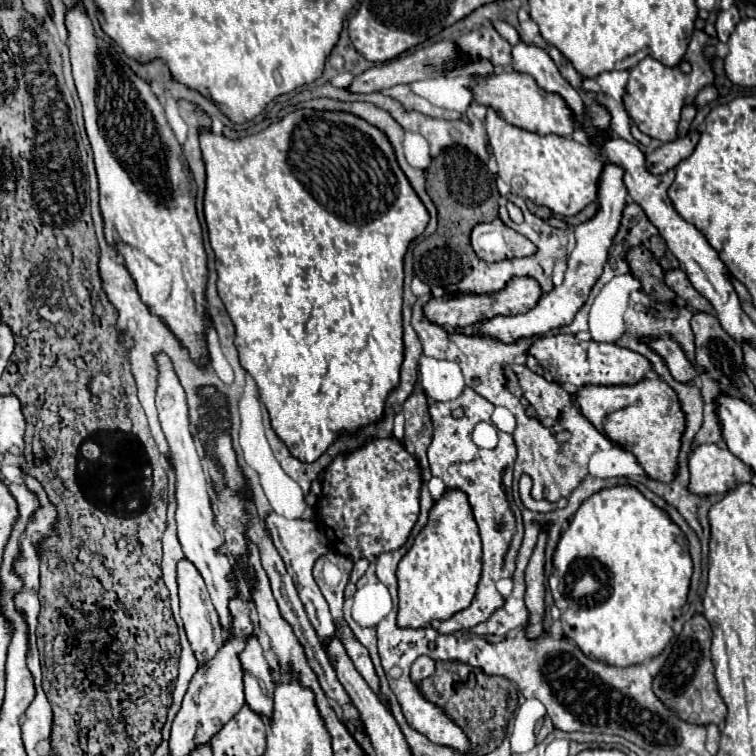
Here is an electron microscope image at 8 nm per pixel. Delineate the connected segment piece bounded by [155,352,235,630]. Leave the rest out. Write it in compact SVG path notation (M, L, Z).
M159 352L155 354L155 362L157 362L157 394L155 394L155 406L159 412L159 424L161 430L167 438L169 450L171 450L171 466L175 472L175 480L177 480L177 488L175 488L175 500L177 500L177 510L175 510L175 522L177 522L177 538L179 544L183 548L183 554L187 560L191 560L197 570L201 572L207 590L211 594L213 606L219 612L221 624L225 630L229 630L229 622L231 622L231 614L227 610L229 598L235 596L235 582L227 580L227 574L231 572L231 562L227 556L217 554L215 550L223 544L223 536L221 532L215 528L215 518L213 518L213 510L211 510L211 500L209 500L209 482L207 476L201 468L201 458L197 454L197 446L195 440L191 436L189 430L189 414L187 414L187 398L183 392L183 386L179 384L179 378L175 374L175 368L169 360L167 354Z

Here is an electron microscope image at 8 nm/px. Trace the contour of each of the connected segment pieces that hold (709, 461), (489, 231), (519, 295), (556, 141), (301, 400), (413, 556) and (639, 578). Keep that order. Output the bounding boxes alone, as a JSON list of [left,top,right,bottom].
[[689,444,755,496],[471,218,537,262],[423,278,541,326],[485,108,605,216],[199,108,429,462],[397,488,481,628],[549,484,693,666]]

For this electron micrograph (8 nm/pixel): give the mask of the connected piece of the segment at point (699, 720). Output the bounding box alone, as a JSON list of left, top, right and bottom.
[653,614,727,726]

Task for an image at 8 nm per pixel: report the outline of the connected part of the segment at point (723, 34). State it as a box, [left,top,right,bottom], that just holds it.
[715,6,741,42]

